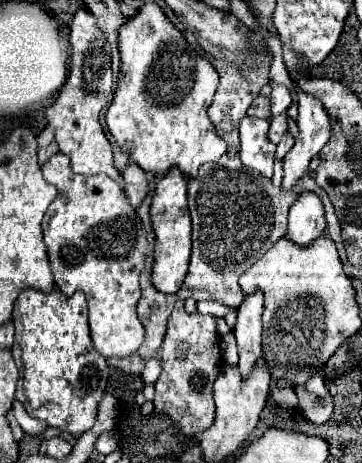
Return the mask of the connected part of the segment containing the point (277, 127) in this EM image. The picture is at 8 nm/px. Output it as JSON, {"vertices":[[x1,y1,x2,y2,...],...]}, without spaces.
{"vertices":[[278,114,278,116,270,118,270,132,268,132,268,136,270,136,270,140,272,140,274,144,280,142,280,138,282,138,282,134,284,134,286,130,288,130,286,114]]}

